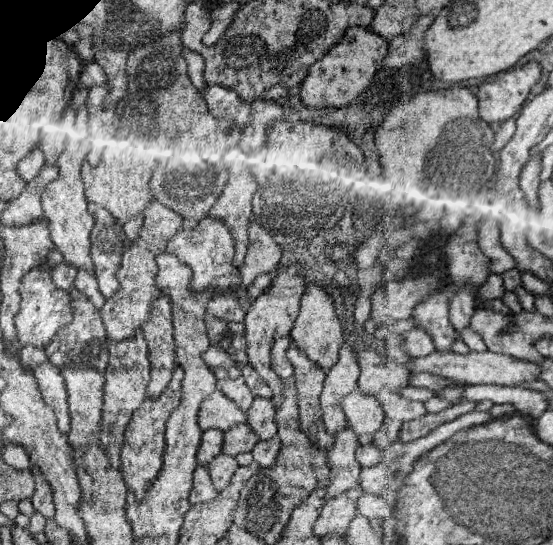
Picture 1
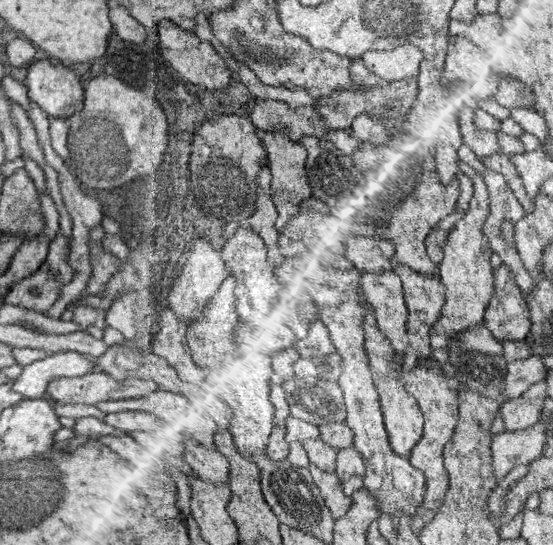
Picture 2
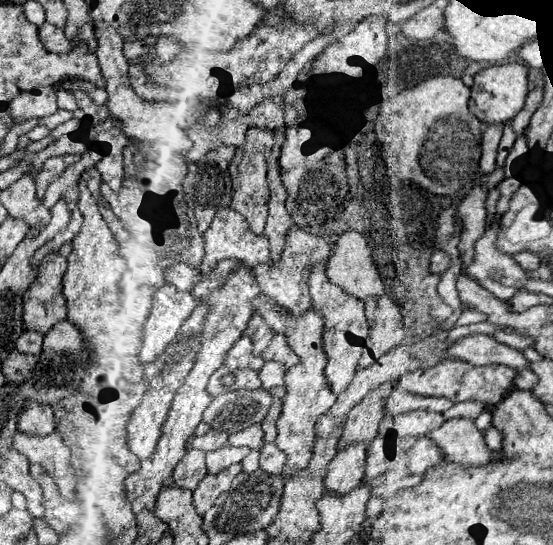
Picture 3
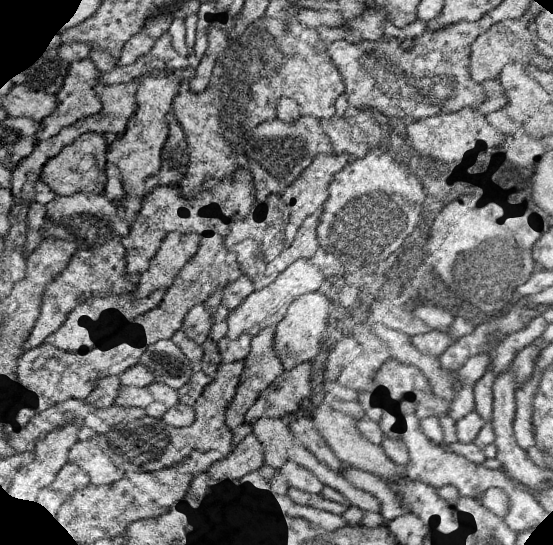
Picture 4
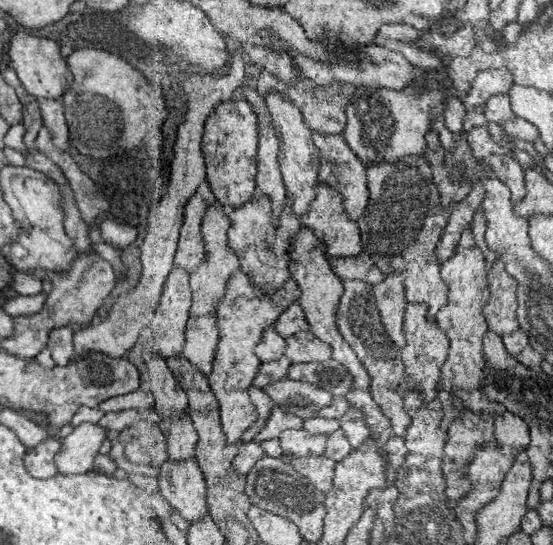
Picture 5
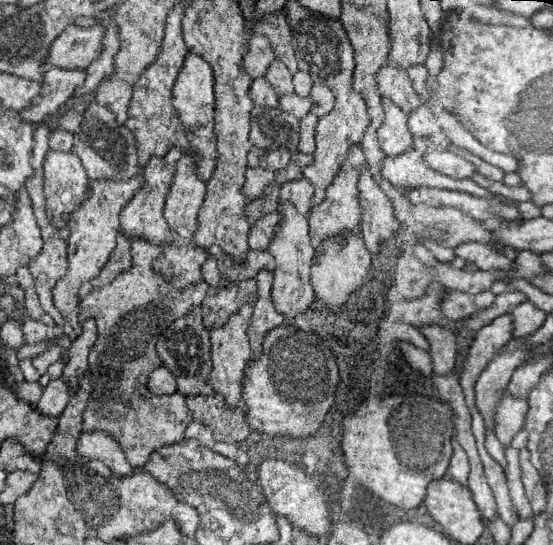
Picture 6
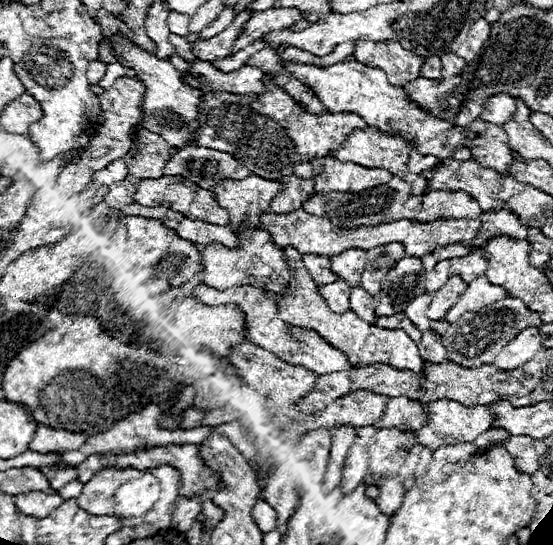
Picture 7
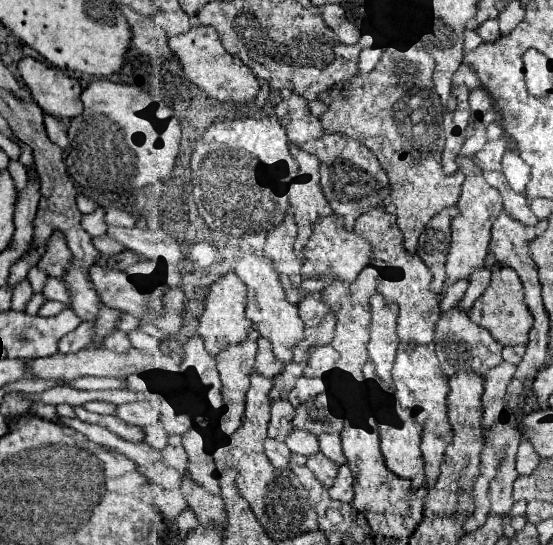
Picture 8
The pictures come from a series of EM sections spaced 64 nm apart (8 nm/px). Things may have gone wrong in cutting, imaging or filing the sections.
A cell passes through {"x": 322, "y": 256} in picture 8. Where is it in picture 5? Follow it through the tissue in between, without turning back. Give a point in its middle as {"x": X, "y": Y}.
{"x": 328, "y": 219}

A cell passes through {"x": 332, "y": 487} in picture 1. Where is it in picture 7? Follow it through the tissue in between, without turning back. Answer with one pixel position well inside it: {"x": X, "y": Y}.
{"x": 365, "y": 407}

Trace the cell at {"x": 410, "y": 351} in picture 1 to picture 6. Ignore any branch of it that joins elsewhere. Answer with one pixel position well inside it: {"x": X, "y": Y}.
{"x": 485, "y": 257}

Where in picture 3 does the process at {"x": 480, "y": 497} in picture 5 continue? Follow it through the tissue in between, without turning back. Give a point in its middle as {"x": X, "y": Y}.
{"x": 49, "y": 452}

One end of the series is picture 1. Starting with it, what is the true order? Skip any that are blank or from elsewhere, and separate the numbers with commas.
1, 8, 4, 6, 2, 3, 7, 5

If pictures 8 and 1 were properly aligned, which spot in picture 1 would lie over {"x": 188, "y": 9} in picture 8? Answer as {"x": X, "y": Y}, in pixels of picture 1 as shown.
{"x": 372, "y": 11}

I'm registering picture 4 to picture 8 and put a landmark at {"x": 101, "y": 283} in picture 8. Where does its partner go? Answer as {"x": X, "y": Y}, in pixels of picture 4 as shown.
{"x": 407, "y": 378}

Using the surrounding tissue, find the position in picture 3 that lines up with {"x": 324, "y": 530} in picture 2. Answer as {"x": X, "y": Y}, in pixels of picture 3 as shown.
{"x": 216, "y": 533}

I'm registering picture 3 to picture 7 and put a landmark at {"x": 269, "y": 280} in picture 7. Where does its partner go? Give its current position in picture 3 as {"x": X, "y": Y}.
{"x": 299, "y": 287}

